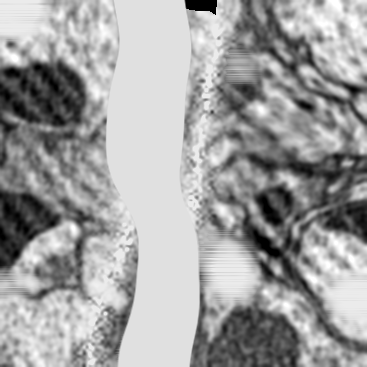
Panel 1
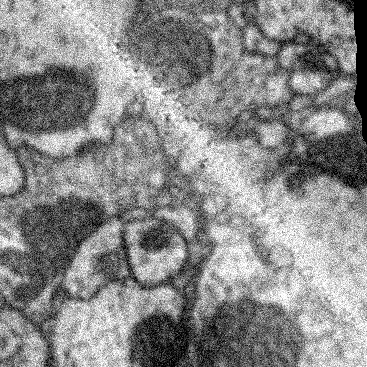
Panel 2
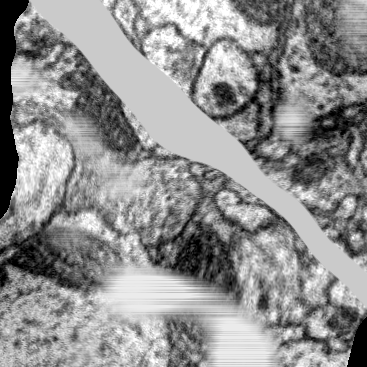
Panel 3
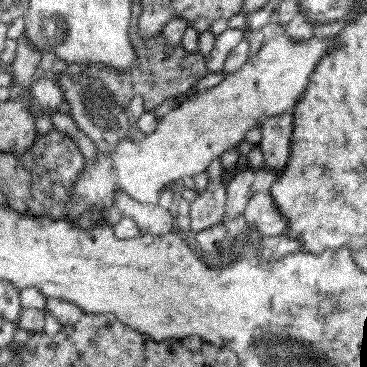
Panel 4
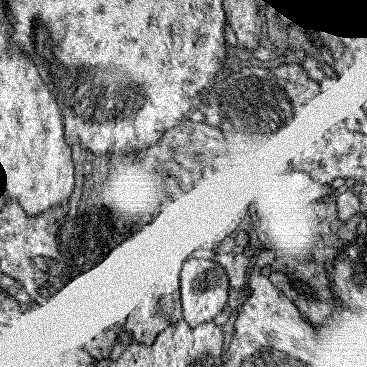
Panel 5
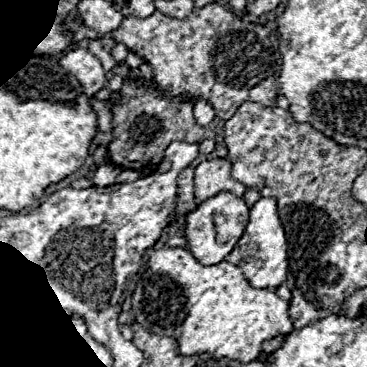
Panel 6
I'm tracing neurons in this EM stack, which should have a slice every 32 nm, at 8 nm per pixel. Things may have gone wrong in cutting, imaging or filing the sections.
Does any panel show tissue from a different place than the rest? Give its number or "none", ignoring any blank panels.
4

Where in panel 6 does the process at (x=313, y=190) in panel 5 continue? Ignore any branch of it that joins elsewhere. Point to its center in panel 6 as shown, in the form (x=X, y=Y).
(x=202, y=112)

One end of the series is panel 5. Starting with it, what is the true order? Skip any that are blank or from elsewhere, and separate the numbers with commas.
5, 2, 3, 1, 6

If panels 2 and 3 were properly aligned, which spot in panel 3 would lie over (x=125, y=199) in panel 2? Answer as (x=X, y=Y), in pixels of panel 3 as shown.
(x=156, y=168)

